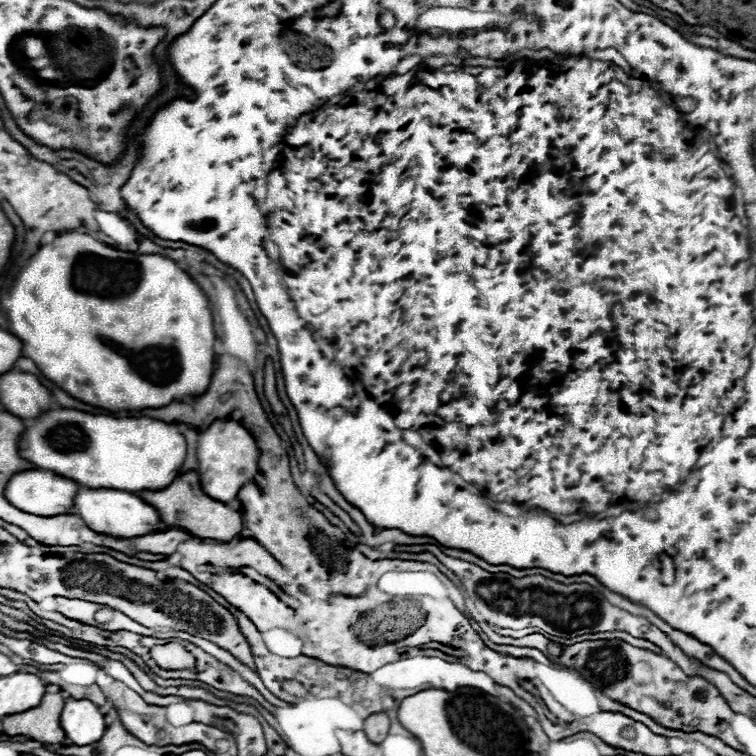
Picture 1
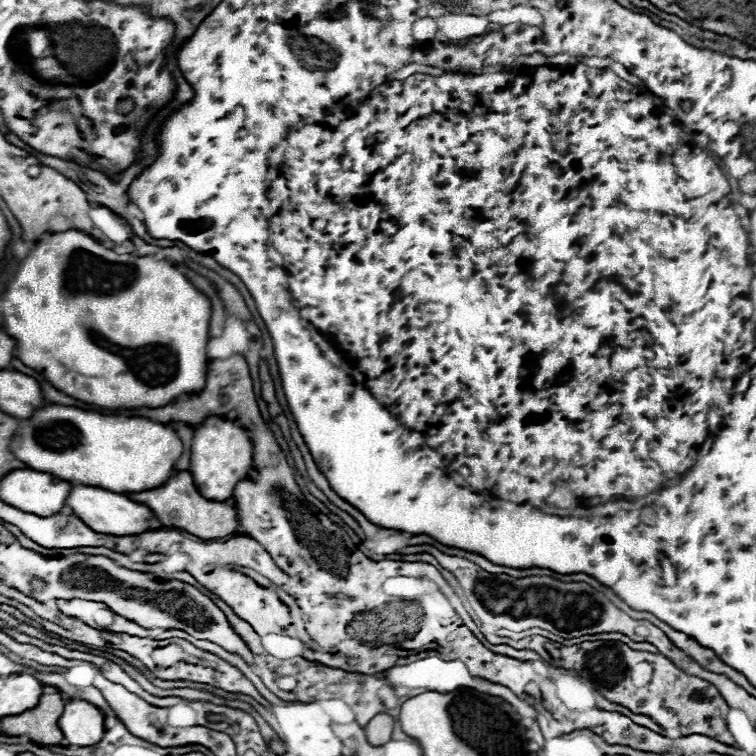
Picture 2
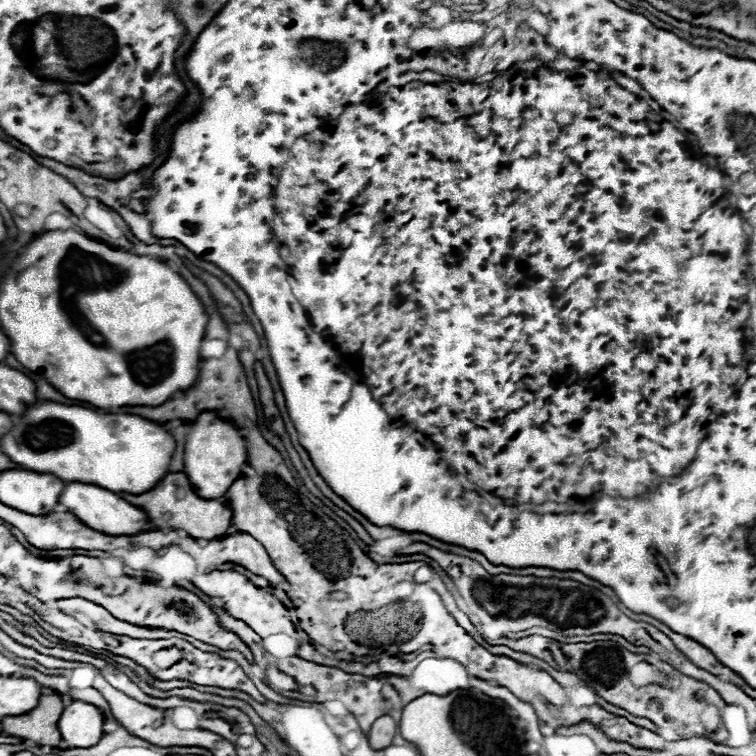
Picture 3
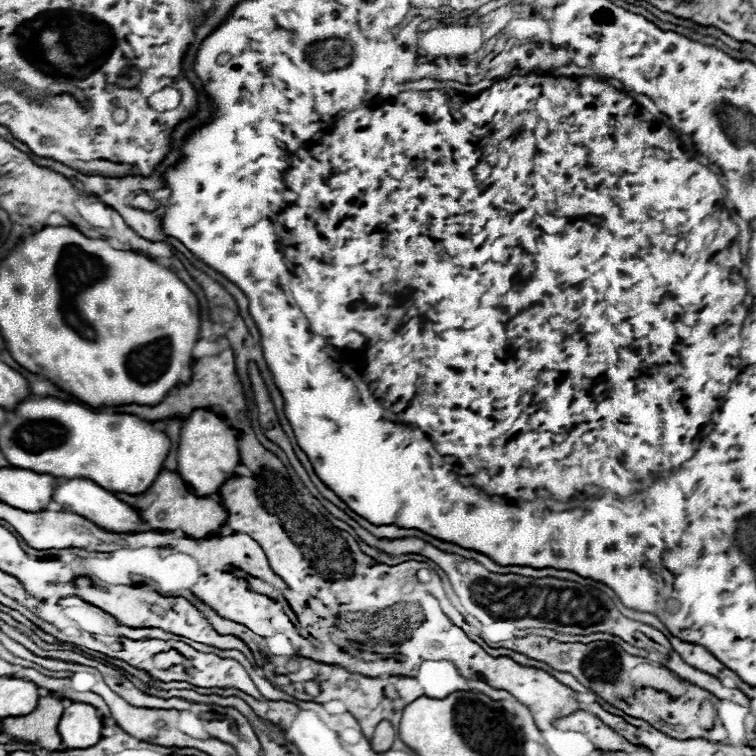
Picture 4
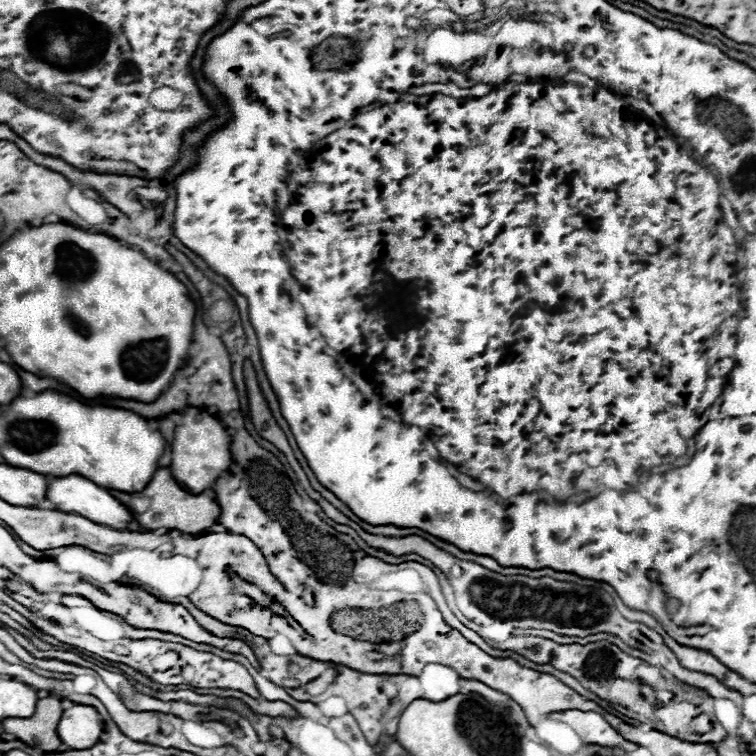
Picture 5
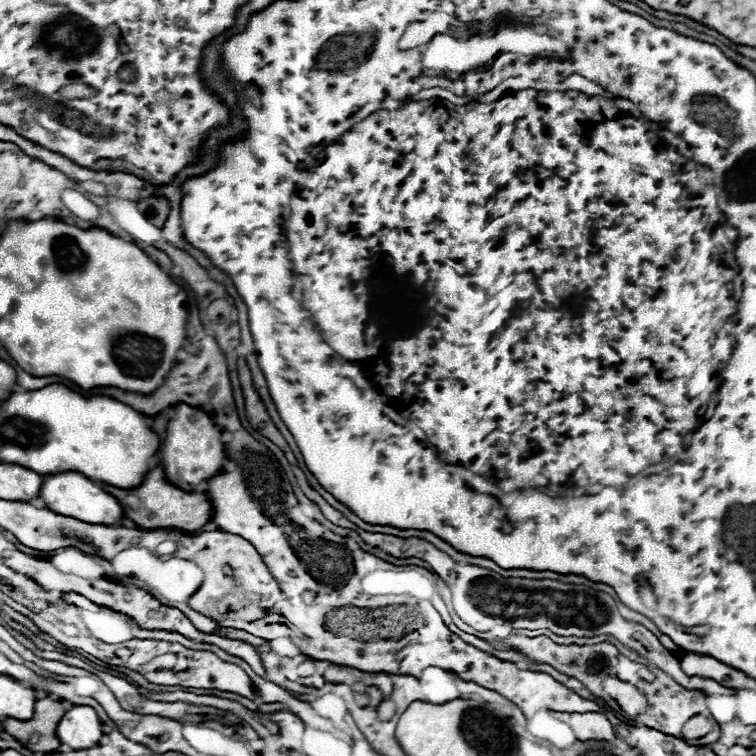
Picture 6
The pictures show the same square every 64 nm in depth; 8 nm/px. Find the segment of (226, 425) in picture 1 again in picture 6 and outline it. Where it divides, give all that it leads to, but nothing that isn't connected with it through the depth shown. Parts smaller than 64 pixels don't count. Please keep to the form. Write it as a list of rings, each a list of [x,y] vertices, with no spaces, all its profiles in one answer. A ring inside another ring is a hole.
[[[188,404],[174,406],[174,418],[168,422],[168,434],[162,444],[162,458],[164,458],[162,466],[166,478],[186,492],[198,490],[200,484],[208,482],[222,470],[220,452],[224,452],[224,444],[220,436],[222,436],[220,428],[214,426],[212,418],[204,410]]]

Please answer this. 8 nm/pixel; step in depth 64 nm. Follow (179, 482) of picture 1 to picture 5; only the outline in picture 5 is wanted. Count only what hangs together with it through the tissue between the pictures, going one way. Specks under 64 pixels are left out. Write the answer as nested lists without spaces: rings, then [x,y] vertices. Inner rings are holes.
[[[158,468],[154,472],[150,484],[142,492],[132,494],[132,496],[136,496],[142,502],[148,502],[146,512],[142,512],[142,514],[132,512],[134,518],[140,522],[140,526],[144,526],[148,530],[168,528],[168,530],[180,530],[180,532],[198,536],[198,534],[204,534],[210,526],[218,524],[218,518],[220,518],[220,506],[216,504],[212,490],[206,490],[202,494],[190,494],[180,488],[180,484],[172,478],[168,468]]]

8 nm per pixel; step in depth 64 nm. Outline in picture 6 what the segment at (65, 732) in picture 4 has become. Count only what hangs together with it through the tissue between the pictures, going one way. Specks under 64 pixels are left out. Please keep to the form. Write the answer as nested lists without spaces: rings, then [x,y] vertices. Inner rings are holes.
[[[72,706],[62,716],[56,736],[70,750],[92,748],[102,738],[102,722],[92,706]]]

